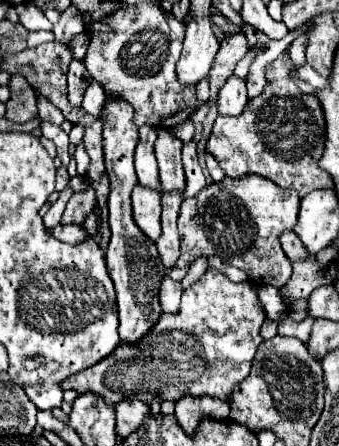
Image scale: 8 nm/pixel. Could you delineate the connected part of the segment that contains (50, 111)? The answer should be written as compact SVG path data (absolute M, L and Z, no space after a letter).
M39 98L37 100L37 110L39 110L39 118L41 120L49 120L49 122L53 122L53 124L57 124L57 126L61 126L63 124L63 114L59 112L59 108L55 108L49 100L45 100L45 98Z

